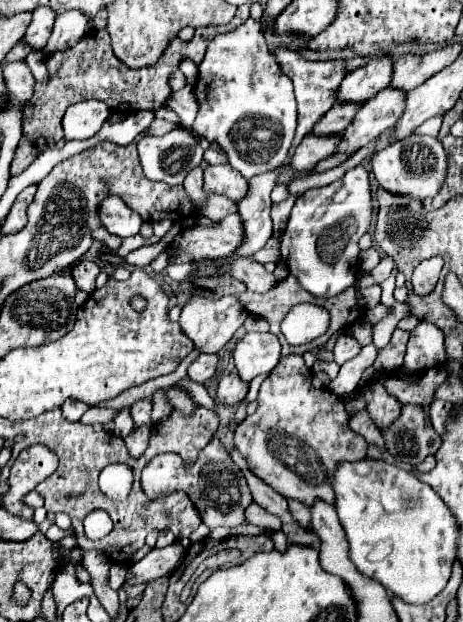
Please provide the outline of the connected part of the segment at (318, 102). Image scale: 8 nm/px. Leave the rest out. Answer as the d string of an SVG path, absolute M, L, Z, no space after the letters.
M280 47L274 53L278 65L282 67L282 71L292 79L294 83L294 93L296 93L296 101L298 101L298 129L296 129L296 137L294 137L294 145L300 143L300 139L304 135L308 135L314 127L314 123L334 105L336 101L336 89L342 83L346 71L346 61L324 61L324 63L310 63L304 61L300 57L300 53L294 53L290 49Z

